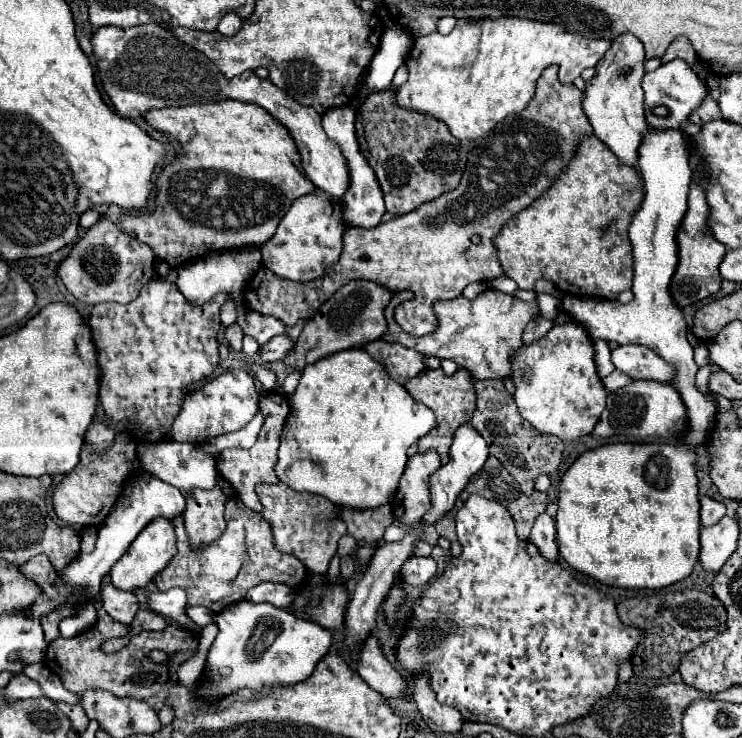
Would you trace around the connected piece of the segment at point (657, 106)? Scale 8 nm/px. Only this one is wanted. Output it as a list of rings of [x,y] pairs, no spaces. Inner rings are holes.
[[[674,59],[666,65],[660,65],[656,71],[646,73],[642,79],[642,89],[646,121],[654,129],[680,129],[682,123],[688,121],[690,113],[696,111],[708,95],[708,83],[700,79],[684,59]]]

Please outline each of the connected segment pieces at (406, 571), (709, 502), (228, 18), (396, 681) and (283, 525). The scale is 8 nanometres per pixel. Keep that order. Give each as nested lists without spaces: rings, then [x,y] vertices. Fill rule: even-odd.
[[[410,557],[402,569],[400,569],[400,579],[410,585],[428,585],[434,579],[436,573],[436,561],[432,557]]]
[[[702,497],[702,499],[700,499],[700,505],[702,505],[702,509],[700,509],[700,519],[702,519],[702,525],[704,525],[704,527],[716,525],[716,523],[726,515],[724,503],[714,501],[714,499],[710,499],[710,497]]]
[[[228,13],[228,15],[222,17],[222,21],[220,21],[220,25],[218,25],[218,31],[220,31],[224,37],[232,37],[232,35],[238,33],[240,25],[242,25],[242,19],[240,19],[236,13]]]
[[[368,637],[360,657],[358,657],[358,675],[386,699],[410,697],[410,687],[406,679],[386,661],[380,645],[374,637]]]
[[[284,483],[258,485],[256,493],[262,503],[262,517],[272,527],[274,547],[280,553],[298,557],[312,573],[326,575],[330,559],[336,555],[336,543],[342,535],[346,535],[346,525],[342,521],[340,509],[334,507],[330,501],[326,503],[318,495],[292,491]],[[310,501],[314,501],[314,503],[310,503]]]

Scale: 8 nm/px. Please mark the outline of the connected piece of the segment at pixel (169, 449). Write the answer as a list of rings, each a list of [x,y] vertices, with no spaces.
[[[140,441],[138,445],[140,445],[138,459],[142,463],[142,469],[160,477],[162,481],[166,481],[178,489],[184,489],[184,491],[190,491],[194,487],[200,487],[200,489],[220,487],[226,497],[234,497],[232,487],[216,471],[216,459],[212,455],[208,455],[202,447],[192,445],[192,443],[178,443],[178,441],[156,441],[156,443]]]

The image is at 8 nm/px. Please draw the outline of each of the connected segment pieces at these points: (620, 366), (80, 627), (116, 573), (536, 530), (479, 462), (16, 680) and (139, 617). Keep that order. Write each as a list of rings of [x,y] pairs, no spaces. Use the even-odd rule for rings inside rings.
[[[618,345],[612,349],[612,363],[618,371],[630,375],[632,379],[654,379],[670,383],[676,375],[673,365],[644,345]]]
[[[88,603],[78,613],[74,613],[72,617],[62,619],[58,629],[60,629],[62,637],[72,637],[72,635],[78,635],[78,633],[90,629],[94,625],[94,621],[96,621],[96,609],[92,603]]]
[[[154,519],[152,523],[148,523],[148,527],[144,527],[144,531],[140,531],[140,535],[128,547],[128,551],[112,567],[112,571],[110,571],[112,585],[122,591],[146,587],[146,583],[168,565],[168,561],[174,557],[174,553],[176,553],[176,533],[174,533],[172,519]]]
[[[542,513],[542,515],[536,519],[534,527],[532,527],[530,541],[532,541],[532,543],[538,547],[538,551],[540,551],[546,559],[550,559],[550,561],[560,559],[560,555],[558,555],[558,547],[556,547],[554,537],[556,537],[554,521],[550,519],[550,515]]]
[[[464,423],[462,427],[456,429],[456,435],[454,435],[454,441],[452,441],[452,447],[450,447],[450,461],[446,465],[442,465],[432,477],[430,477],[430,493],[432,493],[432,507],[430,511],[422,517],[422,523],[426,525],[432,525],[436,521],[440,521],[444,517],[446,511],[450,511],[454,507],[454,501],[456,497],[460,495],[460,491],[468,485],[470,477],[474,473],[478,473],[486,459],[488,459],[490,451],[488,451],[488,445],[484,443],[482,435],[470,425],[470,423]]]
[[[14,675],[6,687],[6,697],[8,701],[18,701],[18,699],[32,699],[32,697],[42,697],[44,691],[40,691],[40,685],[34,679],[28,679],[26,675]]]
[[[140,609],[132,621],[132,633],[130,635],[136,635],[140,631],[146,631],[146,629],[152,629],[152,631],[162,631],[166,627],[166,619],[150,609]]]

